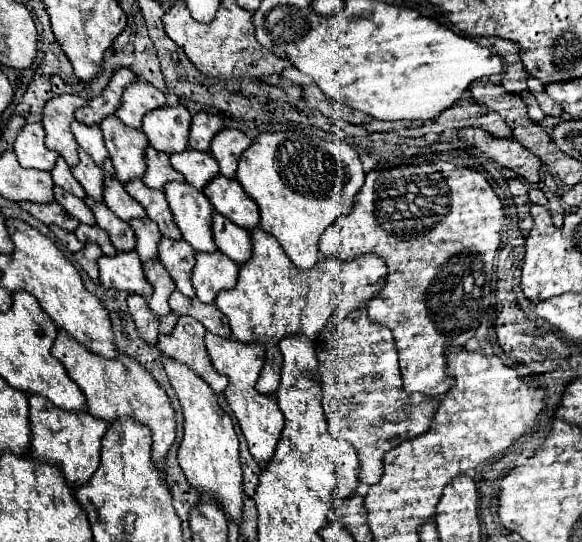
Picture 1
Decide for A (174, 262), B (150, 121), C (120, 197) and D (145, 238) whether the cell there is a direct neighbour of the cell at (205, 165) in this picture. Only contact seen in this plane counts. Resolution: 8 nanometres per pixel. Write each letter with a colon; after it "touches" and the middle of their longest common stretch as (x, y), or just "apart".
A: apart
B: touches (179, 151)
C: apart
D: apart

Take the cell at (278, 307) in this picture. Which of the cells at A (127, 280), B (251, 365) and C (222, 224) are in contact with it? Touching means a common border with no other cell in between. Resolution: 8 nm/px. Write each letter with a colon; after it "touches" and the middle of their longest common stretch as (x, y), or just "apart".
A: apart
B: touches (263, 362)
C: touches (250, 248)

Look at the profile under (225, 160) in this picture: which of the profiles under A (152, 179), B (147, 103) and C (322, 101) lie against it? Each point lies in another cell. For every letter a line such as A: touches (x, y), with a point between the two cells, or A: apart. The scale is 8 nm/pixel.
A: apart
B: apart
C: apart

